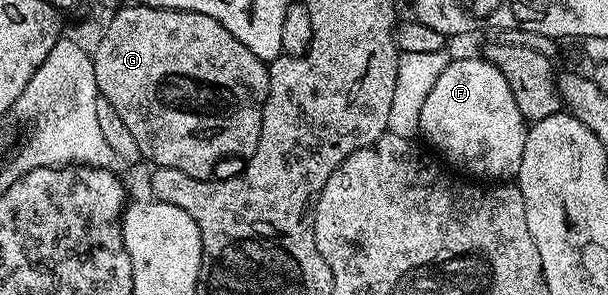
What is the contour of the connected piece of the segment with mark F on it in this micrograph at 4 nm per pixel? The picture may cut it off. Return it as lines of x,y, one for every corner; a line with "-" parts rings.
479,56
448,61
421,104
419,129
464,175
511,180
521,168
529,126
517,108
509,80
486,57

